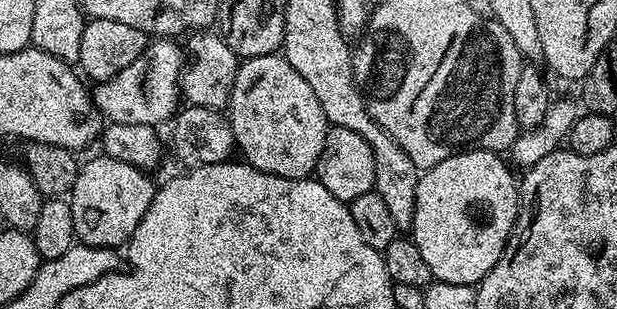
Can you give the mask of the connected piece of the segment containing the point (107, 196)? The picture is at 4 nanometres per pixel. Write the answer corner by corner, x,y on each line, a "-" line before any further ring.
102,153
96,155
96,159
80,166
79,176
69,196
75,238
90,247
119,249
130,239
133,229
141,225
145,209
149,209
155,196
157,183
140,167
125,165
125,161
117,161

